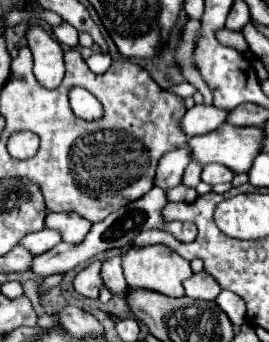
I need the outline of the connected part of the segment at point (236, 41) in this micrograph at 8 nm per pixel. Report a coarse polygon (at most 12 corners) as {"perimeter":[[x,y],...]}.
{"perimeter":[[222,28],[219,42],[241,53],[248,44],[241,32]]}

